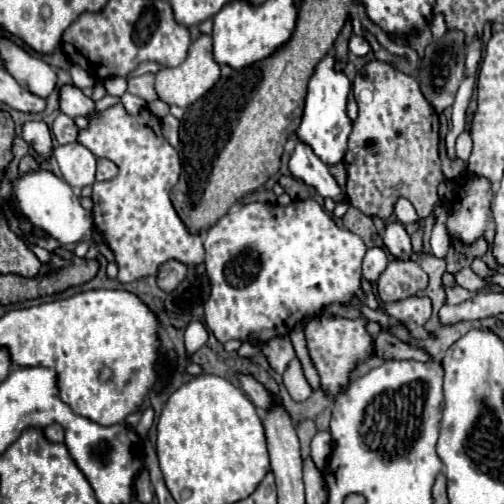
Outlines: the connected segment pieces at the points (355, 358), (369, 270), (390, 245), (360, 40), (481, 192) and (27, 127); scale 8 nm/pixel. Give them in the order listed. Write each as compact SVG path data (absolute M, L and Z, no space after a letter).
M316 316L306 324L306 342L308 342L308 354L312 358L314 368L320 374L320 386L322 390L336 398L348 388L348 380L354 372L354 368L360 362L366 362L370 356L374 356L374 338L366 330L368 320L364 316L360 318L326 318Z
M368 248L366 256L364 256L364 264L362 264L364 278L368 278L370 282L376 282L386 266L388 266L386 250L384 248Z
M394 220L394 222L388 222L386 224L386 232L384 232L384 244L388 248L388 252L394 256L394 258L410 258L412 254L412 246L410 246L410 236L408 232L404 230L404 224Z
M352 34L350 40L348 40L348 50L354 54L354 56L366 56L370 52L370 46L366 42L364 36L356 36Z
M464 174L456 180L456 192L446 200L446 232L450 238L474 244L486 232L490 224L490 204L494 192L488 178Z
M32 120L32 122L24 122L22 124L22 138L44 158L48 158L48 154L52 152L52 136L50 130L46 126L46 122L42 120Z

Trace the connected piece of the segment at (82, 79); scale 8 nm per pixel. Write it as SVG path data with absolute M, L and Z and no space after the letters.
M72 64L69 73L74 85L78 86L80 89L93 87L95 84L95 78L90 76L90 74L77 65Z

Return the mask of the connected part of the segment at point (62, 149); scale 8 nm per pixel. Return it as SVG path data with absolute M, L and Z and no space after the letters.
M72 142L72 144L64 144L64 146L56 146L54 158L58 160L64 180L72 188L84 188L84 186L94 184L96 156L82 144Z

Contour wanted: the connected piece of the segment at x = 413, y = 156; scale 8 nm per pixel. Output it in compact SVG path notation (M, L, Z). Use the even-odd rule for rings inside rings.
M380 60L358 72L352 90L358 102L358 118L344 156L350 204L366 216L388 220L394 202L402 196L414 204L420 220L424 220L438 204L438 184L444 180L438 158L438 114L426 102L414 78ZM366 142L374 142L374 146L366 146Z

